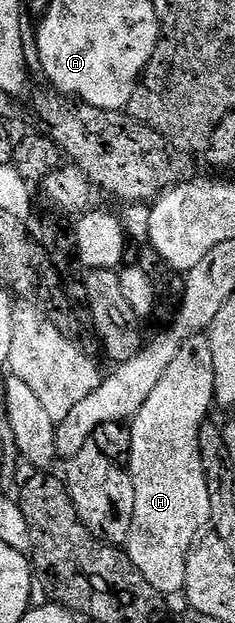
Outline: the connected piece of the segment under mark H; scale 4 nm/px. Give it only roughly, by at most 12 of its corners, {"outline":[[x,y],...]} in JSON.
{"outline":[[204,335],[131,424],[130,562],[166,589],[211,524]]}

